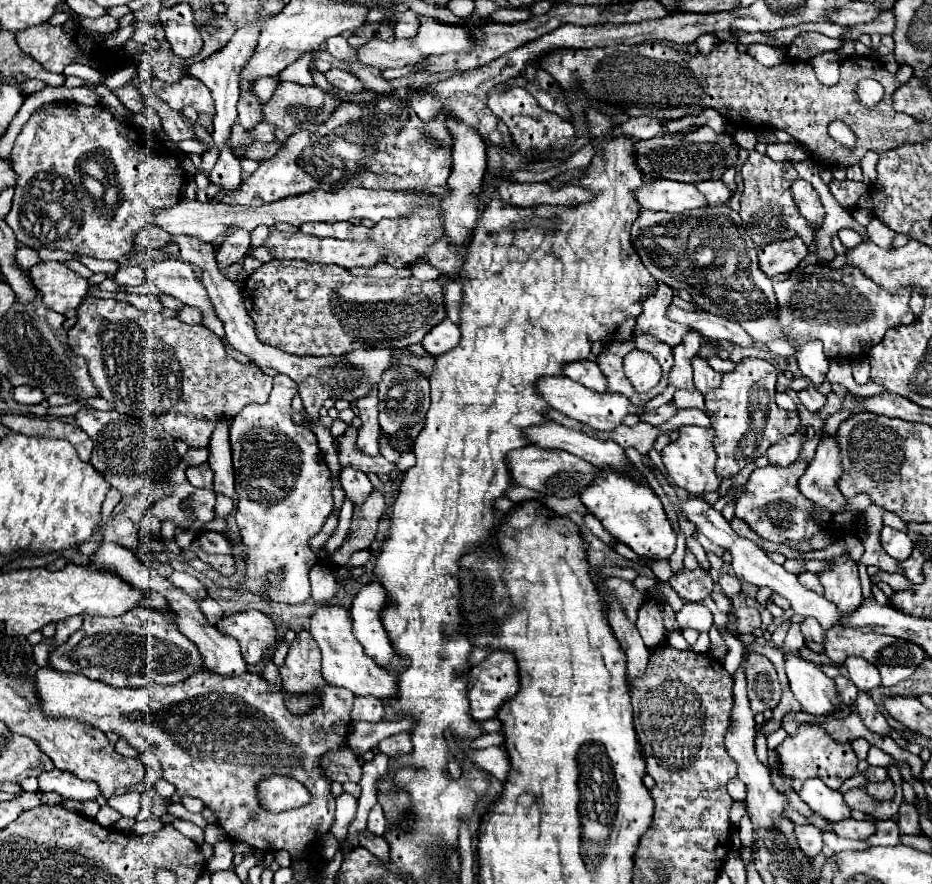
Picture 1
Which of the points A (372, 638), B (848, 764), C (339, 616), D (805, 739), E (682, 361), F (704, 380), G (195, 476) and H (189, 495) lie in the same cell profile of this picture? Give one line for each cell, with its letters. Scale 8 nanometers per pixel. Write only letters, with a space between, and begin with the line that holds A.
A
B D
C
E
F
G
H

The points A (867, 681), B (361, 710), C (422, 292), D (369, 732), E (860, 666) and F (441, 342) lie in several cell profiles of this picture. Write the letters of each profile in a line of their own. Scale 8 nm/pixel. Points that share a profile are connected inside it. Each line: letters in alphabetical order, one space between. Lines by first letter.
A E
B
C
D
F

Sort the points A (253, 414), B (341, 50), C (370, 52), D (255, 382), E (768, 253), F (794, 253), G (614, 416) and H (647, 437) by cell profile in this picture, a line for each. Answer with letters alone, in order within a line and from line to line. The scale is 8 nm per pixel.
A
B
C
D
E F
G
H

